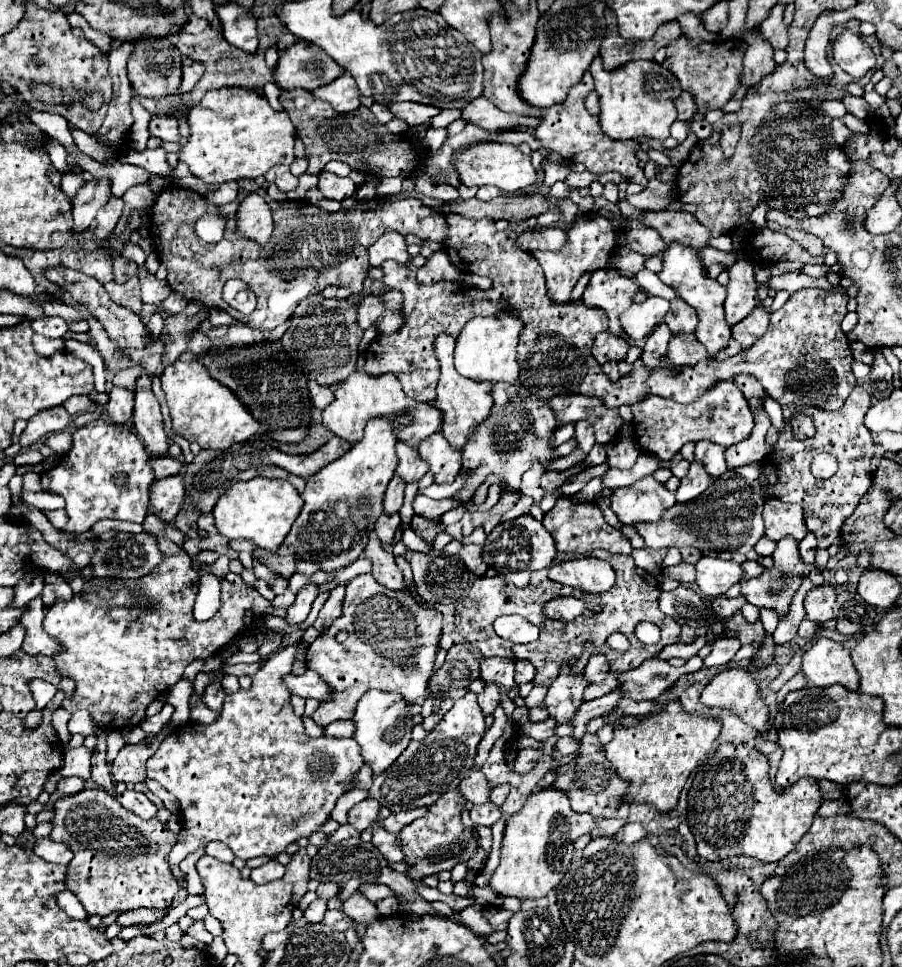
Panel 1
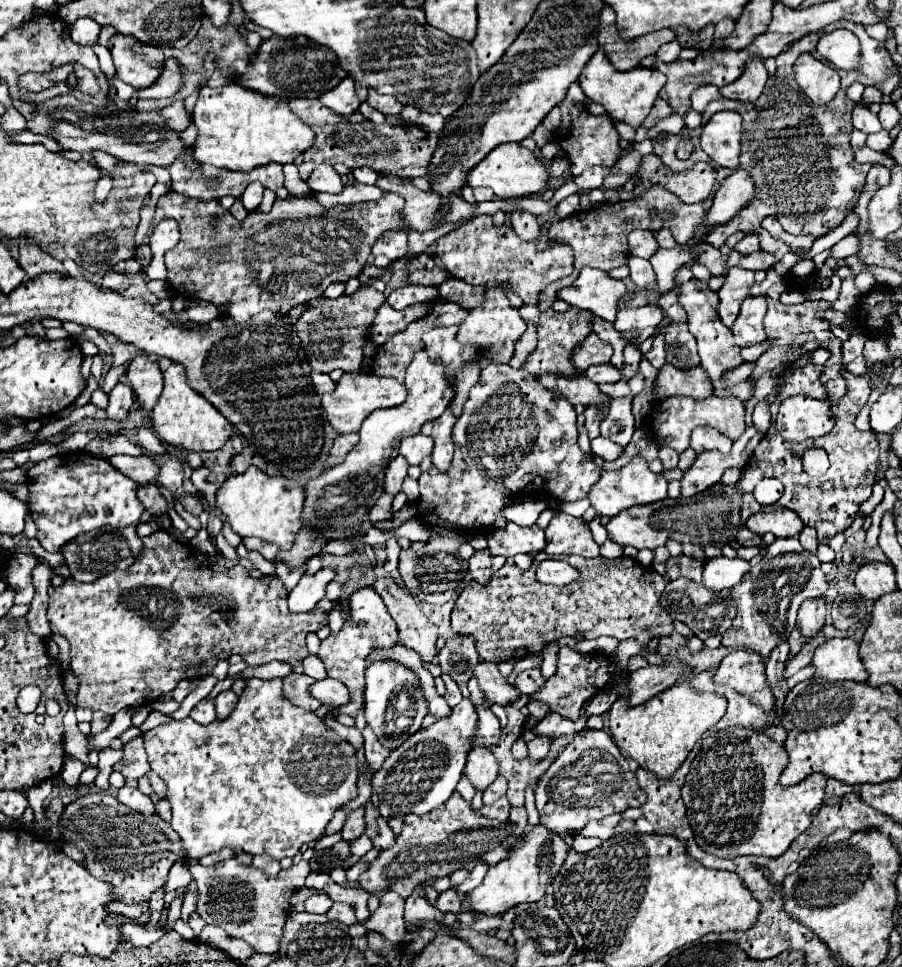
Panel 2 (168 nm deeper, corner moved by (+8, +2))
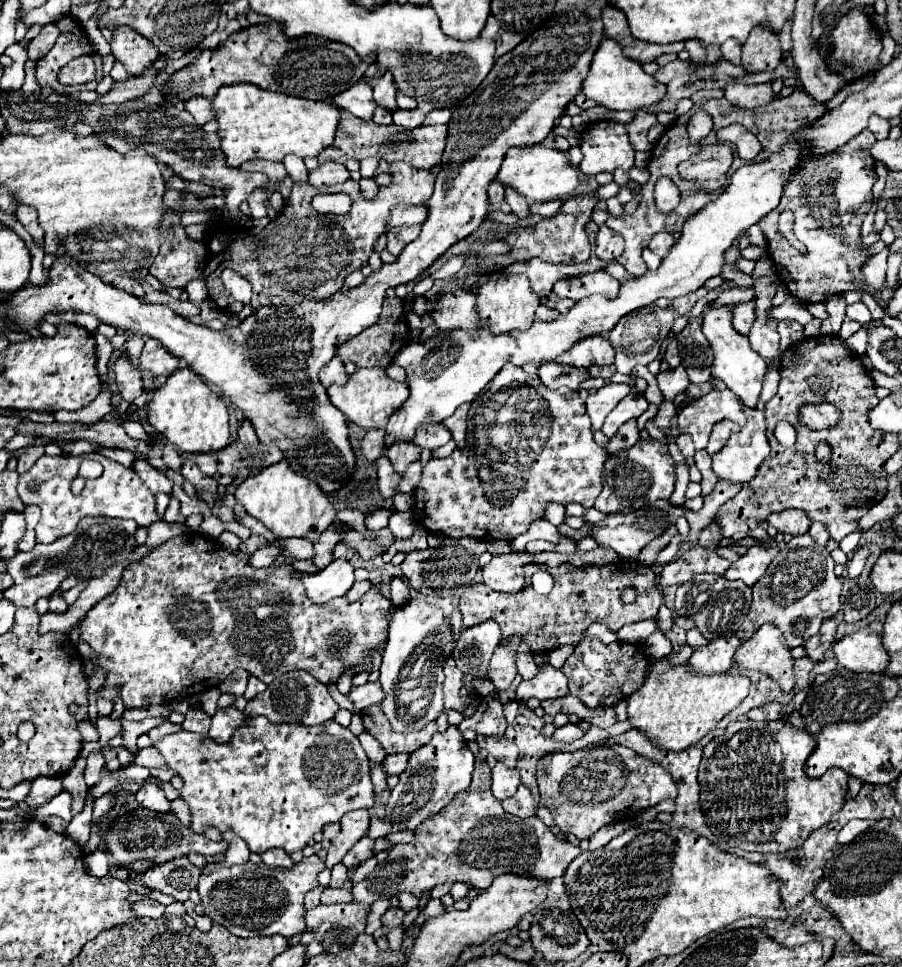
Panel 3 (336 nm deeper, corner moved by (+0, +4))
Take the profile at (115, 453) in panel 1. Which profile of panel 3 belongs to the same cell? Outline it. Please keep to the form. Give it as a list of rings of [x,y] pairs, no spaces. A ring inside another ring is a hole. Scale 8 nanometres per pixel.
[[[122,465],[104,467],[104,473],[96,479],[86,479],[84,491],[80,495],[72,495],[70,491],[70,479],[62,477],[50,477],[50,479],[38,479],[36,487],[30,487],[30,471],[20,475],[18,483],[18,495],[24,503],[36,503],[42,509],[40,525],[36,525],[36,543],[52,543],[68,533],[72,533],[80,519],[84,517],[120,517],[120,519],[134,519],[138,525],[148,527],[150,523],[158,521],[156,517],[156,497],[148,493],[146,485],[136,477],[132,469],[126,469]]]

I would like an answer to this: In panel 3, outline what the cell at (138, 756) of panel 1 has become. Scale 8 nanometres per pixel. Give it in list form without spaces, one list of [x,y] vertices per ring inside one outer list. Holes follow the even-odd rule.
[[[154,747],[140,749],[140,751],[136,753],[134,763],[136,763],[136,765],[142,765],[142,767],[160,767],[160,769],[168,769],[164,757],[160,757],[160,753],[158,753]]]

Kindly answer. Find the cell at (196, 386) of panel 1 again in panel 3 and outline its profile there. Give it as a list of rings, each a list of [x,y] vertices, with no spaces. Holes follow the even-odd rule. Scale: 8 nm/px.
[[[188,367],[178,369],[146,405],[150,425],[182,453],[218,453],[230,443],[228,409],[222,399]]]

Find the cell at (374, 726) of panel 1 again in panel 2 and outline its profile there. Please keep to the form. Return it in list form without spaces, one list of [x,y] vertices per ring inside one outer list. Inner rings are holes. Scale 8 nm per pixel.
[[[392,659],[372,661],[366,669],[364,695],[366,695],[364,713],[368,727],[372,727],[378,733],[380,743],[392,749],[400,747],[410,735],[414,735],[420,729],[422,719],[428,715],[428,703],[422,697],[422,687],[416,671],[400,661],[392,661]]]

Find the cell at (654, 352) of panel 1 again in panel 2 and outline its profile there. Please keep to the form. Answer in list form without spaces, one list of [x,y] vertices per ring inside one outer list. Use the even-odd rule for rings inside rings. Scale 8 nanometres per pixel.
[[[660,333],[660,335],[656,335],[654,337],[654,345],[652,345],[652,349],[646,353],[646,359],[656,367],[656,369],[660,369],[664,363],[666,363],[666,351],[664,351],[664,335]]]

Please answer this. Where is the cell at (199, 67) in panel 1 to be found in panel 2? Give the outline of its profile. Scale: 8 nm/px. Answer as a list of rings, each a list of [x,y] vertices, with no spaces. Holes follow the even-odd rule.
[[[168,59],[168,61],[164,61],[164,69],[162,69],[160,77],[154,81],[154,85],[136,91],[134,99],[164,99],[164,97],[172,97],[178,91],[180,83],[182,83],[182,77],[184,77],[182,67],[174,59]]]

